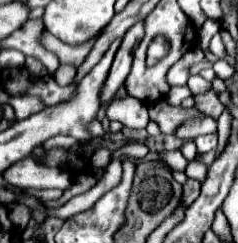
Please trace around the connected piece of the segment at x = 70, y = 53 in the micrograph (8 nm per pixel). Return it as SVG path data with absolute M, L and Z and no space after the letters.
M45 32L45 34L43 34L43 44L47 46L47 50L55 52L63 64L71 62L71 64L75 64L75 66L79 66L79 64L85 60L85 56L89 54L89 50L91 50L93 42L95 42L95 40L87 42L85 46L79 46L79 48L75 46L75 48L73 48L73 46L63 44L63 42L61 42L61 40L57 40L55 36L51 36L49 32Z

